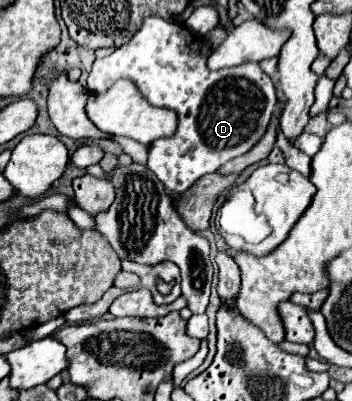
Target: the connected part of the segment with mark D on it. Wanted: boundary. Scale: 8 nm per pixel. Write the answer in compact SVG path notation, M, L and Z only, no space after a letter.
M158 16L144 20L142 28L132 36L130 42L116 48L110 56L96 60L90 74L88 74L88 90L94 94L104 94L116 80L132 80L140 94L159 108L170 108L178 114L178 130L176 136L156 140L148 146L148 168L164 182L164 186L180 198L184 190L188 190L196 180L200 180L206 174L216 172L220 166L224 166L228 160L234 160L248 150L252 150L260 138L266 134L268 124L272 120L274 108L278 104L276 100L276 88L268 74L262 72L258 64L240 64L234 68L224 68L218 72L212 72L204 66L204 58L198 54L198 48L202 46L202 38L196 34L190 34L188 28L170 24Z

